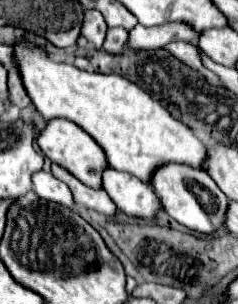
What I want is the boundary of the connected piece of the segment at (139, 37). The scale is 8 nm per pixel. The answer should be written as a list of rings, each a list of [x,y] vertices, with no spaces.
[[[169,22],[169,24],[161,24],[161,26],[153,26],[153,28],[145,28],[141,24],[137,24],[127,38],[127,50],[145,50],[145,48],[163,48],[169,42],[175,40],[183,40],[183,42],[197,42],[197,32],[181,22]]]

